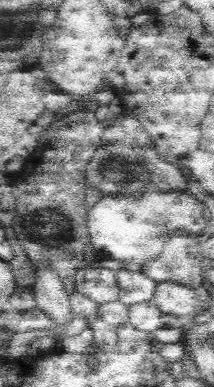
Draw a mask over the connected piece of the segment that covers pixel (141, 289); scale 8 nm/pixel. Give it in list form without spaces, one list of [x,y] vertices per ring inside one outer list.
[[[123,268],[117,271],[119,300],[124,305],[150,301],[154,297],[157,283],[142,275],[137,268]]]

